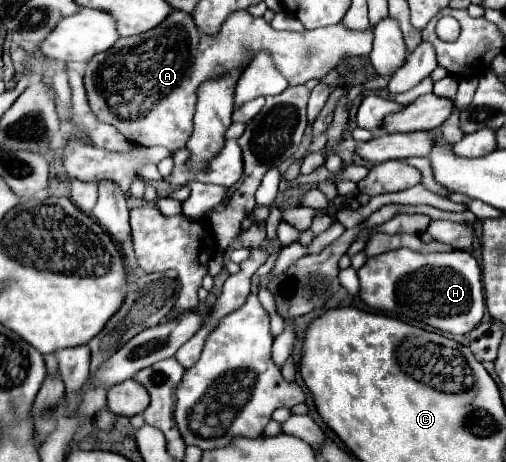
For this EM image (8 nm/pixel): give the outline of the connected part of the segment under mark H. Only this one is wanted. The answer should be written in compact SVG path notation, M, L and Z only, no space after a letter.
M395 249L377 257L369 257L357 275L361 281L359 297L369 307L411 321L427 323L439 331L465 335L479 325L485 313L481 269L469 251L417 253L413 249Z

